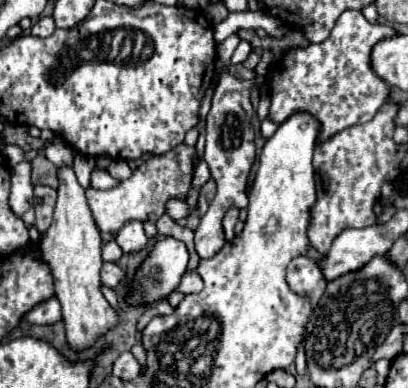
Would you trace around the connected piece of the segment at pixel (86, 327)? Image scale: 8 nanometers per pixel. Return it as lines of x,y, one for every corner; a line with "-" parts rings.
59,168
59,198
53,222
41,242
41,256
51,266
55,296
63,308
67,344
75,352
91,348
105,332
117,326
119,316
101,292
101,234
87,206
85,188
79,186
73,168

